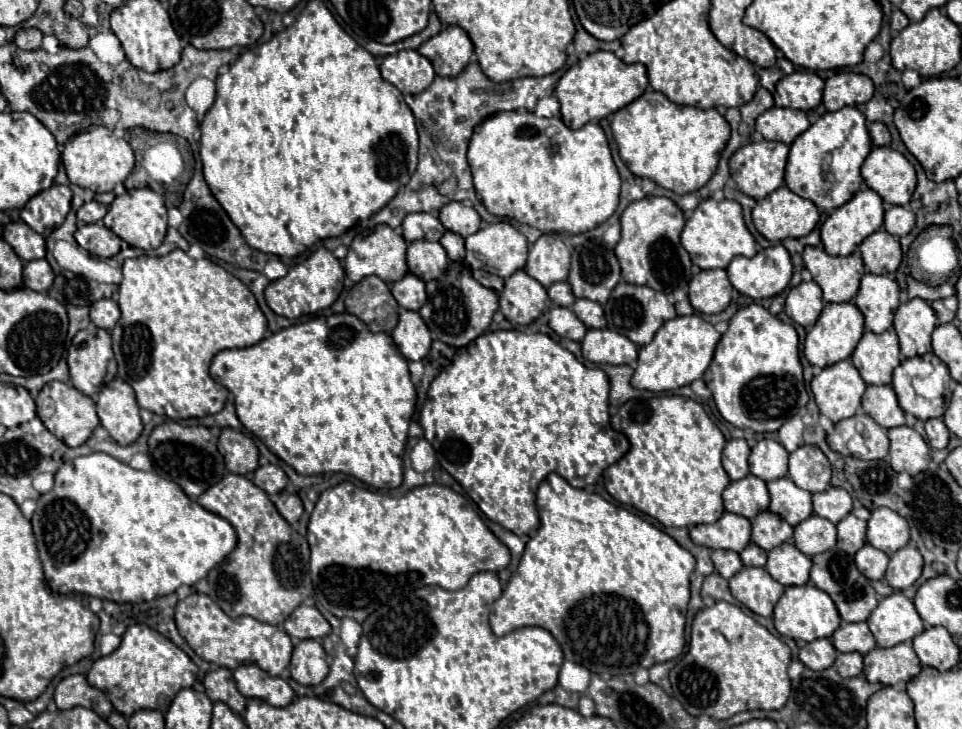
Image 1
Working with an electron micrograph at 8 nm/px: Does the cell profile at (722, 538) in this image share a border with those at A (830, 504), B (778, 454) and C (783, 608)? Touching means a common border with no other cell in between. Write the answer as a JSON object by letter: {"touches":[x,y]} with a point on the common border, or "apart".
{"A":"apart","B":"apart","C":"apart"}

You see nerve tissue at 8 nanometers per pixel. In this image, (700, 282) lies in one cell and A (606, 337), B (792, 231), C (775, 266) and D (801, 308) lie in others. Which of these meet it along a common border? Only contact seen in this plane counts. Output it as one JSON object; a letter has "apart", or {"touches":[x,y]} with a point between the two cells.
{"A":"apart","B":"apart","C":{"touches":[729,279]},"D":"apart"}

